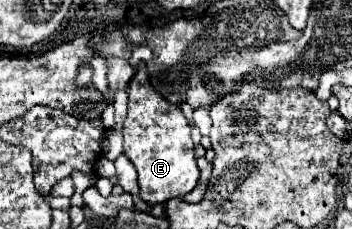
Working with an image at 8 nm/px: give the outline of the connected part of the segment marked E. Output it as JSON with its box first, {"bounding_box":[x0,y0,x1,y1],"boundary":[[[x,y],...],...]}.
{"bounding_box":[122,62,198,204],"boundary":[[[140,62],[134,78],[128,84],[128,116],[122,128],[124,154],[138,170],[140,198],[146,204],[162,204],[168,198],[188,194],[198,182],[198,166],[194,156],[194,142],[190,138],[190,126],[180,106],[162,98],[148,82],[146,64]]]}

